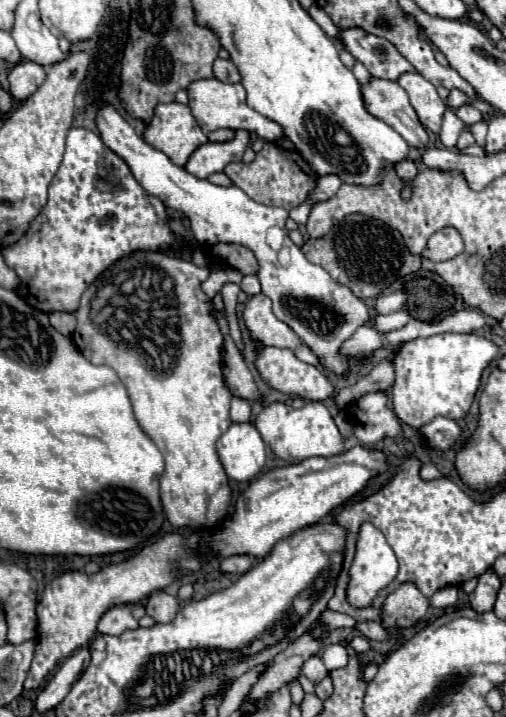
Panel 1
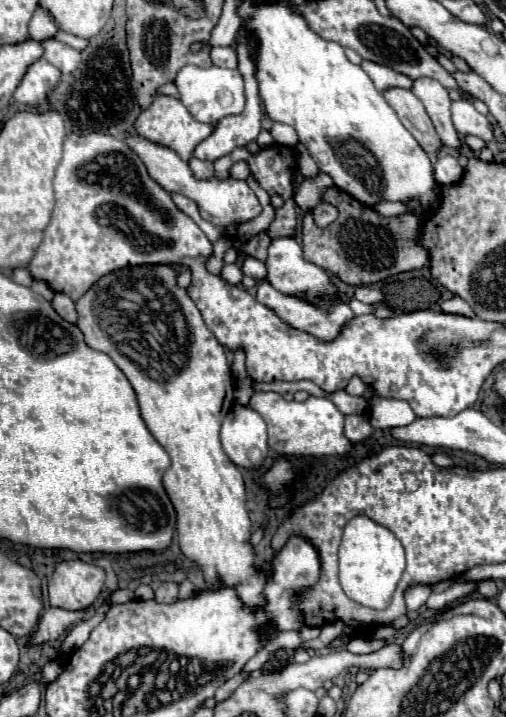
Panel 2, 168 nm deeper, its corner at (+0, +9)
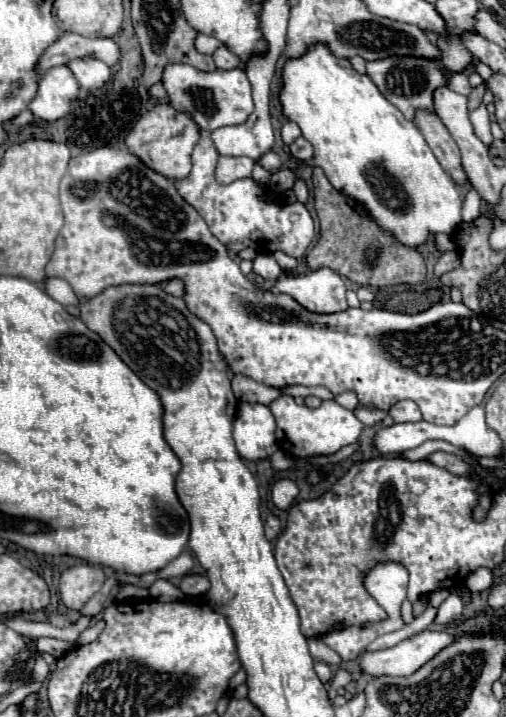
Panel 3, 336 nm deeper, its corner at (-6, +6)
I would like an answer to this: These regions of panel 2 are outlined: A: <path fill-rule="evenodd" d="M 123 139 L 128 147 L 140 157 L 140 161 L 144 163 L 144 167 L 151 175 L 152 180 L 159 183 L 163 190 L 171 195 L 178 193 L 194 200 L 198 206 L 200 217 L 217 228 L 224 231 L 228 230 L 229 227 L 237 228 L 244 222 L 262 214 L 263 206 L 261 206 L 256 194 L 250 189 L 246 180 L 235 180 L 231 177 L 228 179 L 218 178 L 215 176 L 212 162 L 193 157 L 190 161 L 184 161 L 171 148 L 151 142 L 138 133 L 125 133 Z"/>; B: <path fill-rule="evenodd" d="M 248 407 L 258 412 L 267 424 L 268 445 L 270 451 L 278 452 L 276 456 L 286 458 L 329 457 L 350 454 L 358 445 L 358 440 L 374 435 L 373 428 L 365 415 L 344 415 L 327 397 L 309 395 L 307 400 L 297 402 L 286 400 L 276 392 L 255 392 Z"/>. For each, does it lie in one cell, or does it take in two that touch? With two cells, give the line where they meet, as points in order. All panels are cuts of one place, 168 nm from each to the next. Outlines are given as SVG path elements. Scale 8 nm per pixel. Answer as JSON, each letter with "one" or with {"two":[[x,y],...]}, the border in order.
{"A":{"two":[[189,161],[189,168],[197,177],[206,178],[214,175]]},"B":{"two":[[345,415],[343,432],[354,445]]}}

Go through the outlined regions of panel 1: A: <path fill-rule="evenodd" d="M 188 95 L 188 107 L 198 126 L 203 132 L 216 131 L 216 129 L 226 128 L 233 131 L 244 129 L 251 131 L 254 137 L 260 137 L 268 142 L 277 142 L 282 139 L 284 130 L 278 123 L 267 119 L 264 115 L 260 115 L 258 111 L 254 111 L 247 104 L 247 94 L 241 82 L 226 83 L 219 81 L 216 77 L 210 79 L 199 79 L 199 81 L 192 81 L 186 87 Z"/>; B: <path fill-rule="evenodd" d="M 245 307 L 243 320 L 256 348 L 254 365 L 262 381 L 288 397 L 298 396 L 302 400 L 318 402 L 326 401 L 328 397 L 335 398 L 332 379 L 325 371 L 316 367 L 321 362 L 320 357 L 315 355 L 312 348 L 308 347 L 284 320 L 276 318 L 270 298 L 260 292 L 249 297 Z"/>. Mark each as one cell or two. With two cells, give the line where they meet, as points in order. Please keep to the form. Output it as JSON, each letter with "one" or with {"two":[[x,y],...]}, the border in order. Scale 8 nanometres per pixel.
{"A":"one","B":{"two":[[253,342],[258,341],[262,345],[290,348],[299,358],[315,366]]}}

